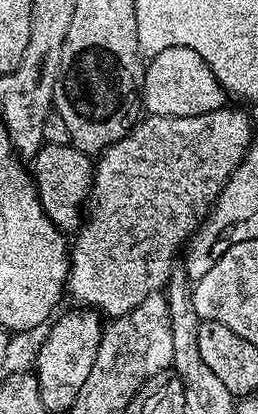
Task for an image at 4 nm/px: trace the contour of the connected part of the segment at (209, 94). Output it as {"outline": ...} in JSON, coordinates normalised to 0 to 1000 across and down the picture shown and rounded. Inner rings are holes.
{"outline":[[[659,114],[593,130],[558,171],[547,246],[578,280],[736,285],[864,261],[880,222],[837,196],[814,162],[748,116]]]}

